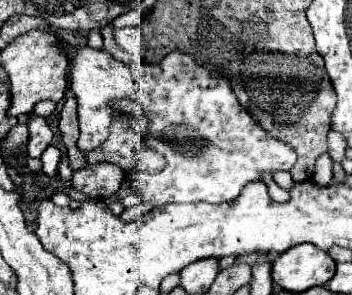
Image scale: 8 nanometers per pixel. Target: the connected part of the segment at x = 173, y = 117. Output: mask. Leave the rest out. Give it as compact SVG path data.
M62 45L68 59L70 91L78 101L80 151L94 151L106 141L112 121L120 115L110 107L112 99L132 99L140 103L148 117L152 135L144 141L150 149L166 157L166 167L156 175L138 171L126 173L126 179L132 183L132 189L142 195L142 201L154 205L192 201L226 203L234 201L246 183L262 181L264 173L274 175L288 171L296 163L294 149L270 137L240 107L228 79L218 71L196 65L190 55L172 51L156 65L124 65L102 49Z

